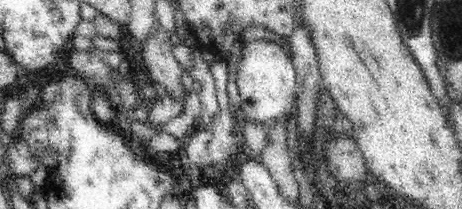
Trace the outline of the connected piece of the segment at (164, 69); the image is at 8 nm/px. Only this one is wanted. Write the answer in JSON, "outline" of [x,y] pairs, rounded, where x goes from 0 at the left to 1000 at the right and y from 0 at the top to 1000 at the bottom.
{"outline":[[[359,148],[331,177],[318,211],[307,211],[307,268],[331,392],[353,407],[364,455],[394,507],[396,531],[405,450],[394,392],[392,330],[366,239],[364,172],[366,158]]]}

